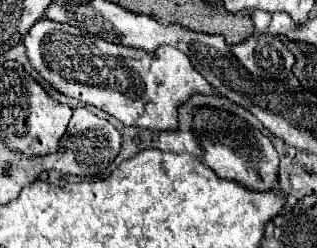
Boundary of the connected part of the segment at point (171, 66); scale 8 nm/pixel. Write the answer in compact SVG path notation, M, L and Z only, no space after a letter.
M47 18L33 24L23 44L33 70L57 92L101 108L125 126L179 130L177 110L181 104L193 94L217 96L215 88L191 68L189 58L171 46L163 46L153 54L129 50L95 36L73 36L71 32L61 30L59 22Z

